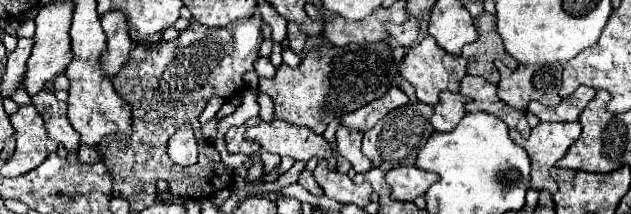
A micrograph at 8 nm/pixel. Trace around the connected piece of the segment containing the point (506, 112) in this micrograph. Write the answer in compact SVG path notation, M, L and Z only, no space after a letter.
M473 75L463 77L461 95L469 97L467 111L487 111L487 113L499 117L501 121L505 121L509 127L517 129L523 137L529 135L531 129L527 125L525 113L509 107L507 103L503 103L497 97L497 87L489 81L485 81L483 77L473 77Z

